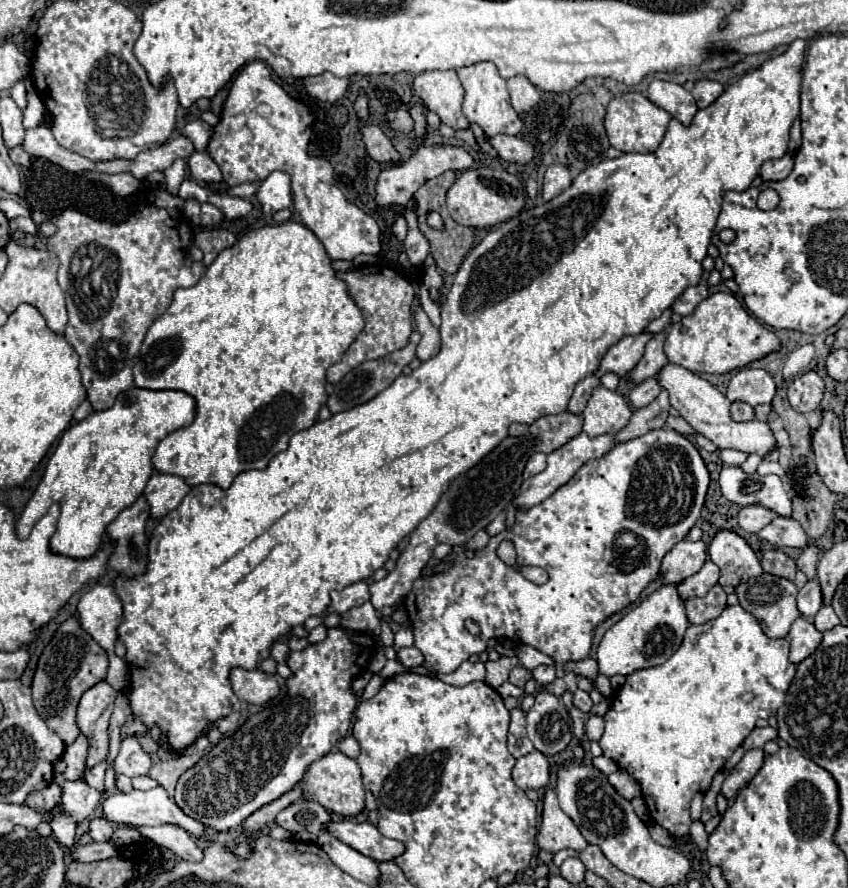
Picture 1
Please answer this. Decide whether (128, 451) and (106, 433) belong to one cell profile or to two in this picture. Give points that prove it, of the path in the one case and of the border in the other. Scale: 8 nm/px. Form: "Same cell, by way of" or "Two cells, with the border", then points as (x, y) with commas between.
Same cell, by way of (136, 449)

